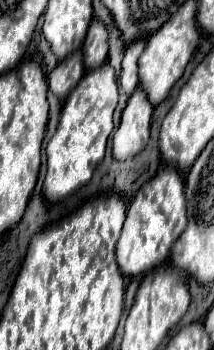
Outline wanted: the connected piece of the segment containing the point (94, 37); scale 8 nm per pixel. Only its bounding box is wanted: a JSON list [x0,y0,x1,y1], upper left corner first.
[83,20,107,70]

